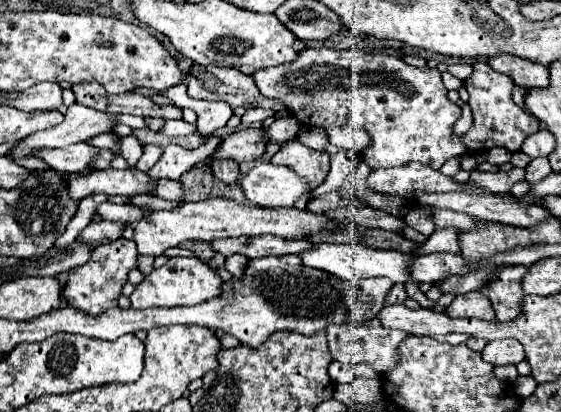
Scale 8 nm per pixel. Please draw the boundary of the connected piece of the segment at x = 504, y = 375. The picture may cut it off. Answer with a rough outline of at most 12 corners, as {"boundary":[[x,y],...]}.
{"boundary":[[514,365],[496,366],[500,382],[514,382],[519,376]]}

